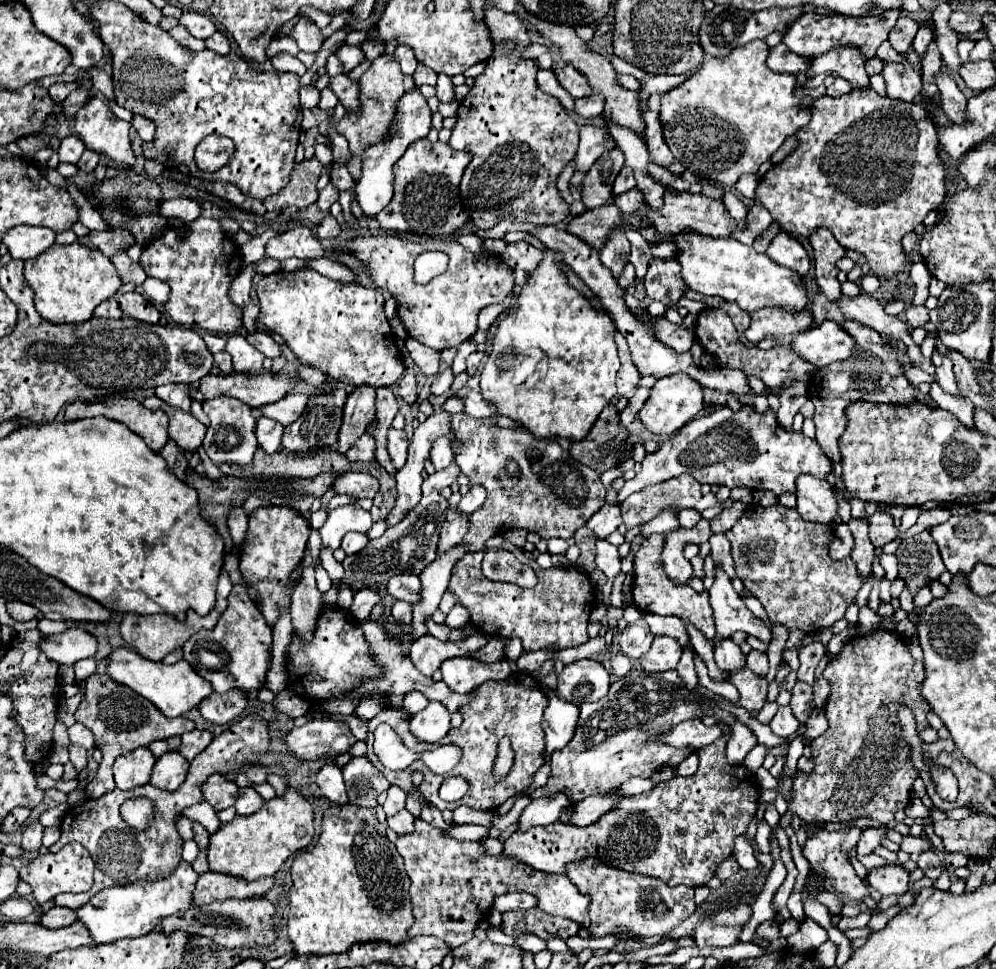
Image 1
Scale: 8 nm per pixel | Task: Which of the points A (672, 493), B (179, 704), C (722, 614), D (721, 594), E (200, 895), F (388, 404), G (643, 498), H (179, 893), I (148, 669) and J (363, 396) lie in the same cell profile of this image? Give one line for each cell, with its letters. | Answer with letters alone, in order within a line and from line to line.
A G
B I
C D
E
F
H
J

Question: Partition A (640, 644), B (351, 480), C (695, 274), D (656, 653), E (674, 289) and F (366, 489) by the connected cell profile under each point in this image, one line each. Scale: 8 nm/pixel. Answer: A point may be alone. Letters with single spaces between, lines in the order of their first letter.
A
B F
C
D
E

